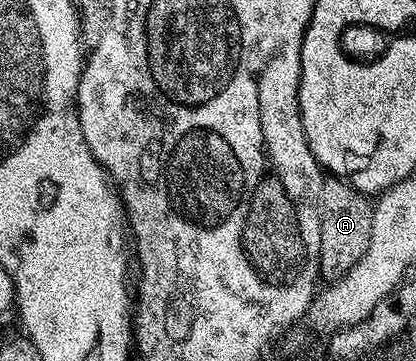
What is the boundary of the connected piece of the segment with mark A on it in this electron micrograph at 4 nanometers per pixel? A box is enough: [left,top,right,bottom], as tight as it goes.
[319,176,373,283]

